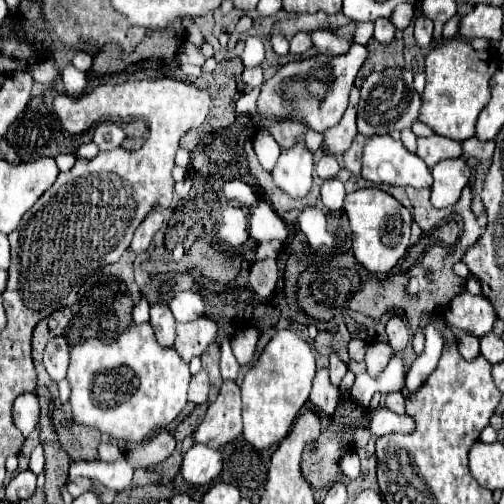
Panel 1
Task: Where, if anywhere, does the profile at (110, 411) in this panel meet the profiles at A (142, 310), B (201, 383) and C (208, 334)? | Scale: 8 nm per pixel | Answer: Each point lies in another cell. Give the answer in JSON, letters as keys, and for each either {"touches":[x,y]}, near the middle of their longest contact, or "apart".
{"A":{"touches":[140,323]},"B":{"touches":[188,388]},"C":{"touches":[179,355]}}

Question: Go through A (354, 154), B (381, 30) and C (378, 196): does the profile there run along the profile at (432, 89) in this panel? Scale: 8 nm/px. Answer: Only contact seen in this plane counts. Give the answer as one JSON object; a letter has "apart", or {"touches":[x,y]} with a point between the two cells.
{"A":"apart","B":"apart","C":"apart"}

